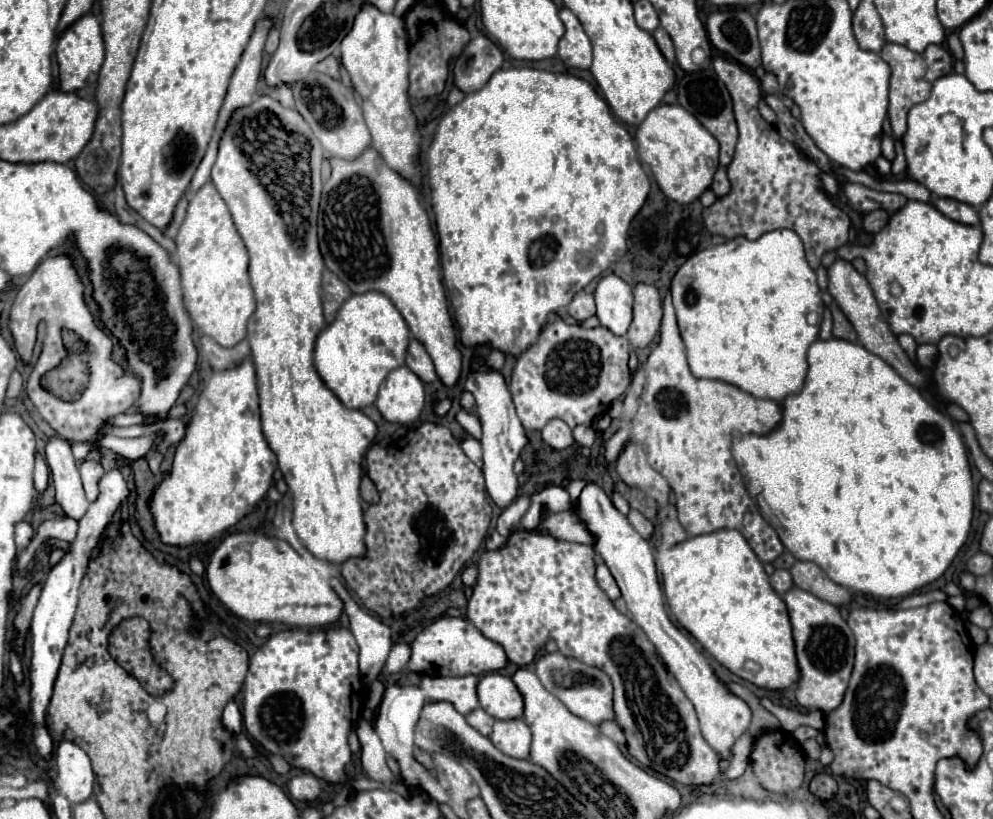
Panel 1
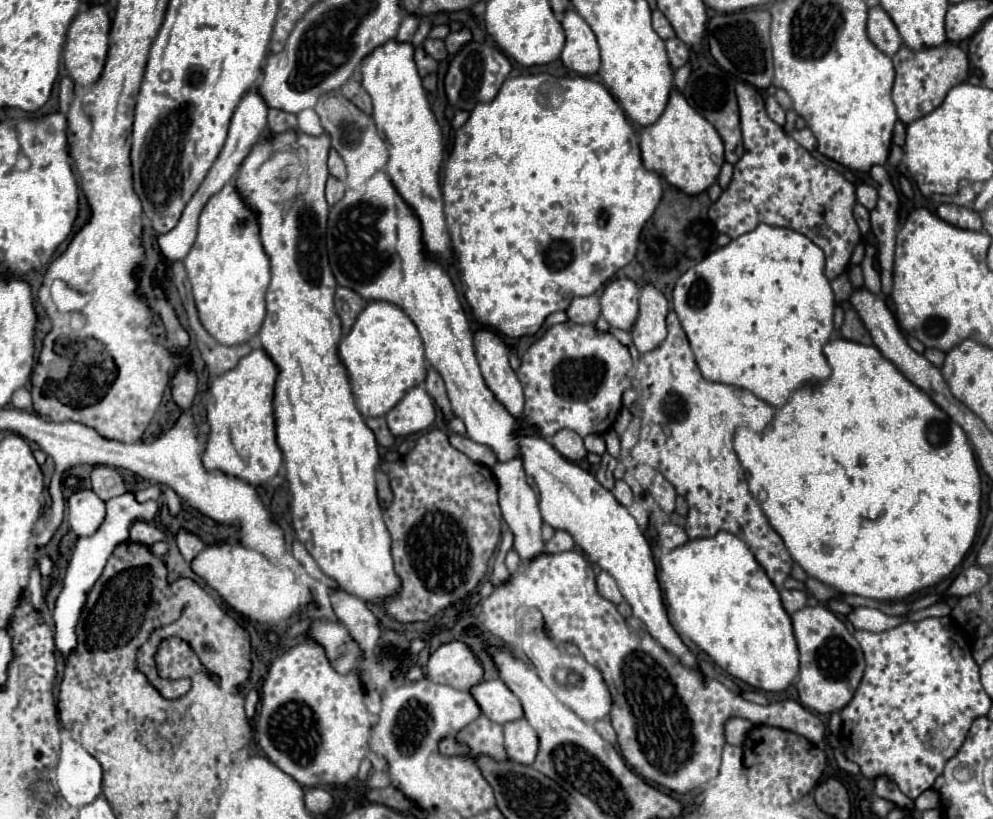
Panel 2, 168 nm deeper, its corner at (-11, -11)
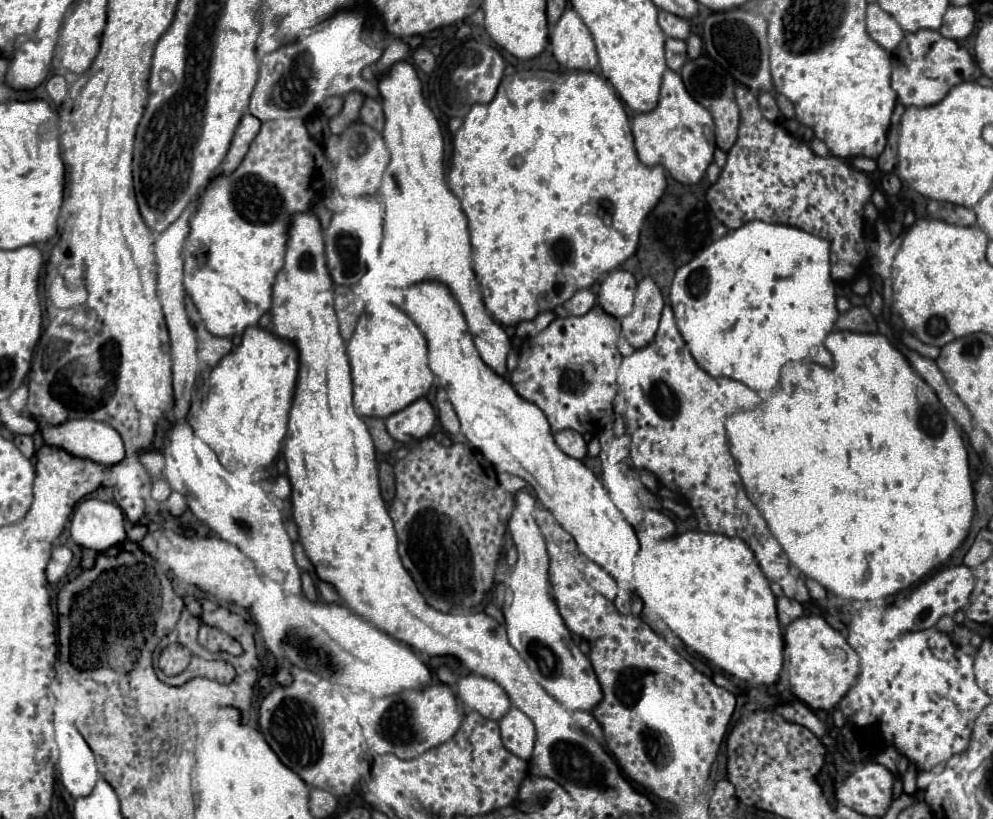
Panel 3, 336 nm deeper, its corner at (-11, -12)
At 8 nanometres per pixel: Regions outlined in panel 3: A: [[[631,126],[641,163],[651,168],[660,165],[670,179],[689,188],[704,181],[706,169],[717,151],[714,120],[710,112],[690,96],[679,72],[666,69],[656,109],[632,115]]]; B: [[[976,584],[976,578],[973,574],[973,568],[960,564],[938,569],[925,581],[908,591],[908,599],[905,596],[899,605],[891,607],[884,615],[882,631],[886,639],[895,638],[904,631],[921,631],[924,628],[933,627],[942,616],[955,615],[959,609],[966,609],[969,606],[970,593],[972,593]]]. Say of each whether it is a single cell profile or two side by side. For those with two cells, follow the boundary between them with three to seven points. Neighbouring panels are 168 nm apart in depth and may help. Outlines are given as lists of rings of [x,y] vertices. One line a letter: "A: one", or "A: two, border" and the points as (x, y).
A: one
B: one

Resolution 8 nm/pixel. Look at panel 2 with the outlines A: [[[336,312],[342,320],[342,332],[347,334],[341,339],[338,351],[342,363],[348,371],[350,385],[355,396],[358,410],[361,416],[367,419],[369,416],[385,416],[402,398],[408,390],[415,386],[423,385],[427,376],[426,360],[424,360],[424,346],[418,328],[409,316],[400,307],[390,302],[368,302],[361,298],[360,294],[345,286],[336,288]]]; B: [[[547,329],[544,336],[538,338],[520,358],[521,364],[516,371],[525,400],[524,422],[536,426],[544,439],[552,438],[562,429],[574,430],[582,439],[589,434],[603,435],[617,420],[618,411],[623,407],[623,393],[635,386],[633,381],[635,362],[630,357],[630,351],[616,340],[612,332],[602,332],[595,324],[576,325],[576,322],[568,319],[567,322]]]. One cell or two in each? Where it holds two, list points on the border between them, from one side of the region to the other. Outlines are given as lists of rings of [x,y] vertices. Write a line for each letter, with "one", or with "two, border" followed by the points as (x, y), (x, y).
A: two, border (367, 303), (355, 318), (347, 335)
B: one

